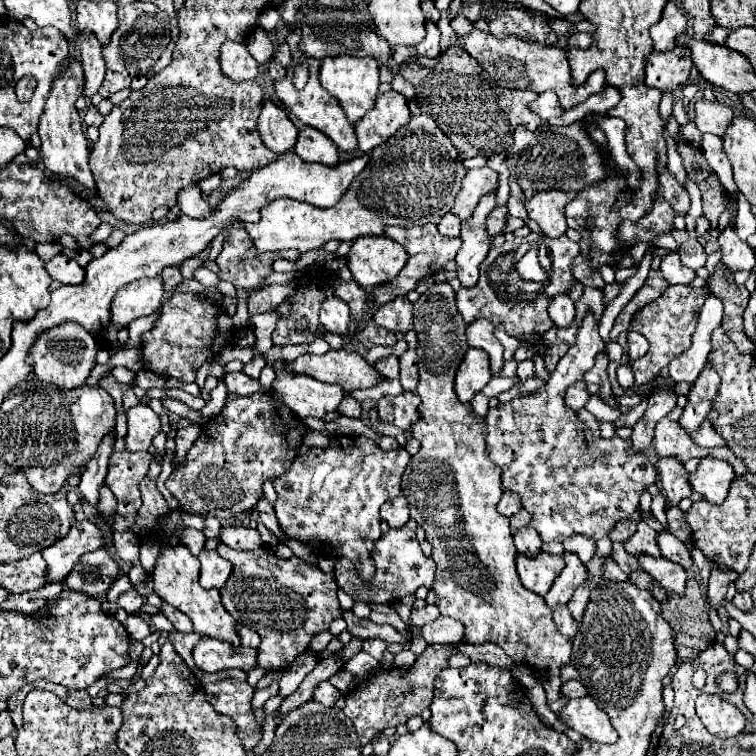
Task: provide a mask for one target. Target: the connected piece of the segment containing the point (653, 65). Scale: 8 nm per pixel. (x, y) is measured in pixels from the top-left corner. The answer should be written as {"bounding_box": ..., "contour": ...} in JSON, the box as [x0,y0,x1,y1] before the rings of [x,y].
{"bounding_box":[646,46,690,92],"contour":[[[684,46],[672,52],[652,52],[646,64],[646,84],[648,88],[658,88],[660,92],[676,92],[686,86],[690,78],[690,52]]]}

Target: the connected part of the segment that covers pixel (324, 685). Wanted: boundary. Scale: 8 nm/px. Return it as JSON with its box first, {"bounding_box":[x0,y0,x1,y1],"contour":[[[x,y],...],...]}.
{"bounding_box":[314,682,340,706],"contour":[[[320,682],[314,692],[314,700],[324,704],[324,706],[334,706],[336,700],[340,698],[340,692],[330,684],[330,682]]]}

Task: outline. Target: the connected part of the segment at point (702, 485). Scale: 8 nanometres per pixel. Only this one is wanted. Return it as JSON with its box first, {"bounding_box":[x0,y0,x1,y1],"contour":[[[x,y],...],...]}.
{"bounding_box":[690,456,734,504],"contour":[[[706,456],[700,460],[698,470],[690,474],[690,486],[694,492],[702,496],[702,500],[710,504],[720,504],[728,494],[732,478],[734,478],[734,470],[730,464]]]}

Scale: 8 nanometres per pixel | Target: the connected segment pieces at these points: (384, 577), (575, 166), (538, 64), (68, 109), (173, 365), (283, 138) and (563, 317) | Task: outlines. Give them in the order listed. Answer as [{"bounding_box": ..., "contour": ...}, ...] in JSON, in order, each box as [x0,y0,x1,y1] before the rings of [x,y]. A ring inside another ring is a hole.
[{"bounding_box":[334,526,436,604],"contour":[[[408,526],[400,528],[400,530],[390,530],[388,534],[378,538],[378,542],[374,544],[374,564],[376,564],[374,580],[364,582],[348,558],[338,558],[336,566],[334,566],[334,578],[336,578],[338,586],[346,594],[350,594],[354,600],[380,602],[380,604],[398,602],[402,596],[414,594],[420,586],[432,588],[432,584],[434,584],[436,562],[430,556],[422,554],[418,540],[414,536],[414,530],[410,530]]]},{"bounding_box":[506,114,640,198],"contour":[[[602,114],[586,116],[584,120],[572,126],[550,126],[548,122],[540,124],[536,130],[524,130],[524,126],[516,128],[514,144],[506,150],[506,166],[512,176],[518,178],[518,186],[522,192],[532,198],[536,192],[544,190],[564,190],[564,192],[580,192],[592,184],[606,180],[614,170],[624,170],[626,184],[630,188],[638,186],[640,170],[626,152],[626,124],[620,118],[610,118]],[[596,124],[606,134],[608,152],[596,144],[590,134],[588,126]]]},{"bounding_box":[456,28,606,108],"contour":[[[472,28],[472,32],[468,32],[466,36],[456,34],[458,46],[464,48],[472,58],[476,58],[476,62],[488,70],[488,74],[504,88],[516,88],[516,90],[532,90],[536,94],[552,90],[558,96],[558,102],[562,108],[572,108],[574,104],[584,102],[588,96],[592,94],[600,94],[606,86],[606,76],[604,70],[594,70],[588,80],[580,86],[572,84],[572,72],[568,66],[568,50],[570,46],[576,48],[590,48],[592,46],[592,34],[572,34],[566,42],[566,46],[544,46],[538,42],[530,42],[530,40],[522,40],[518,36],[504,36],[502,40],[494,38],[492,34],[480,30],[480,28]]]},{"bounding_box":[38,58,94,190],"contour":[[[70,58],[70,66],[68,70],[64,70],[52,84],[52,92],[44,104],[44,114],[40,118],[40,126],[38,126],[38,134],[42,138],[42,160],[46,170],[50,170],[56,176],[64,176],[64,178],[72,178],[78,184],[86,186],[88,190],[94,190],[94,176],[90,172],[88,166],[88,158],[90,158],[90,148],[88,148],[88,140],[82,132],[82,120],[80,114],[74,106],[74,102],[78,100],[78,96],[82,96],[84,90],[84,76],[82,76],[82,66],[78,60]]]},{"bounding_box":[142,292,232,382],"contour":[[[176,292],[164,302],[154,326],[142,334],[144,368],[158,376],[172,376],[180,382],[194,382],[196,370],[212,360],[232,336],[232,318],[200,294]]]},{"bounding_box":[258,100,298,154],"contour":[[[272,100],[262,102],[258,130],[260,130],[264,144],[276,154],[284,154],[284,152],[292,150],[296,144],[296,138],[298,138],[298,130],[294,126],[294,122]]]},{"bounding_box":[548,296,576,328],"contour":[[[556,296],[548,312],[558,328],[570,328],[574,324],[576,310],[574,310],[574,302],[568,296]]]}]

